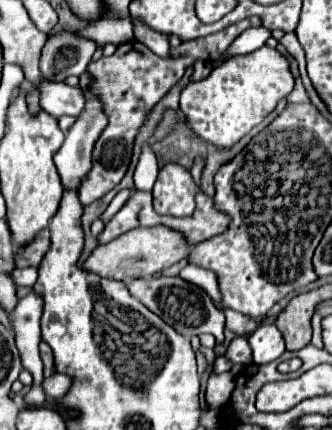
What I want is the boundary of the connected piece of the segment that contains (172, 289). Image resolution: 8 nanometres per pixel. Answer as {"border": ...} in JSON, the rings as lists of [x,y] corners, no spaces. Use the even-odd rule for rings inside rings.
{"border":[[[150,277],[150,279],[132,279],[128,291],[140,303],[144,303],[152,313],[160,315],[162,321],[172,325],[178,333],[212,333],[220,343],[224,339],[224,311],[212,305],[212,299],[206,293],[200,293],[196,285],[188,285],[180,277]]]}

